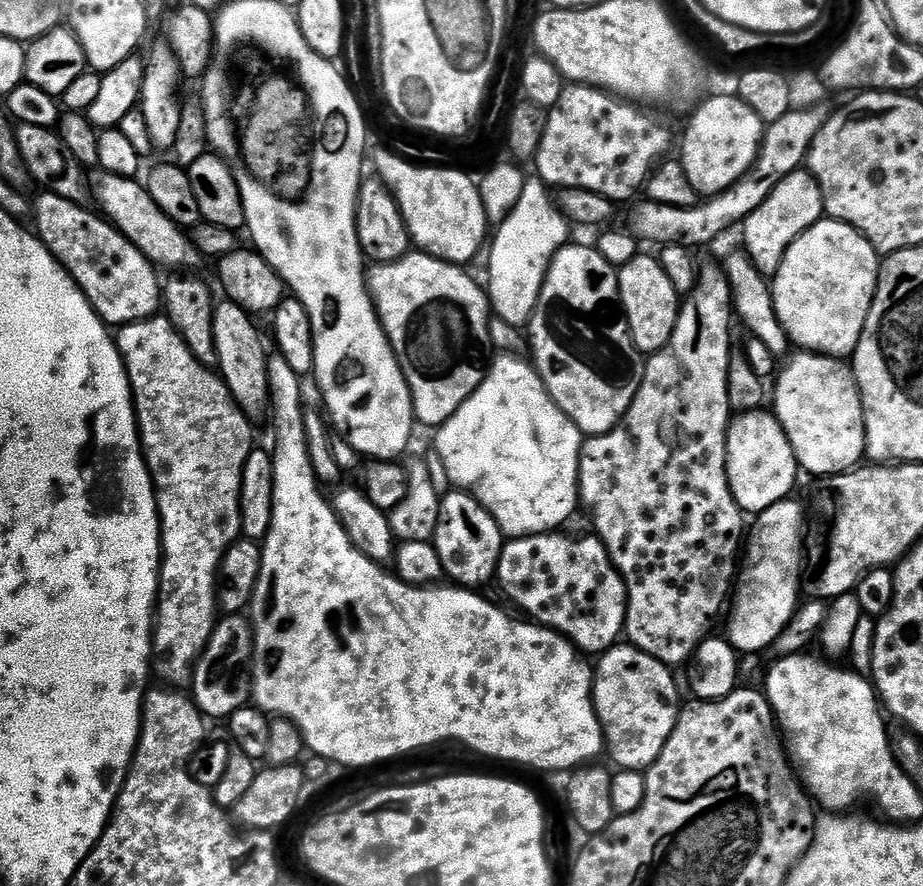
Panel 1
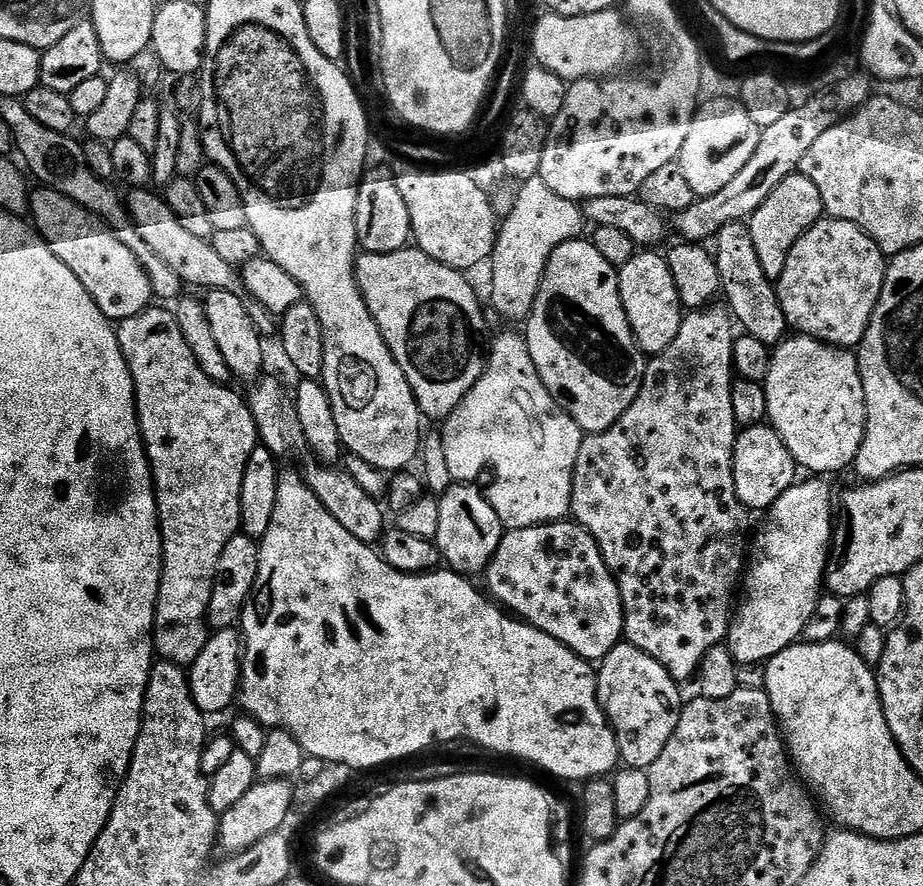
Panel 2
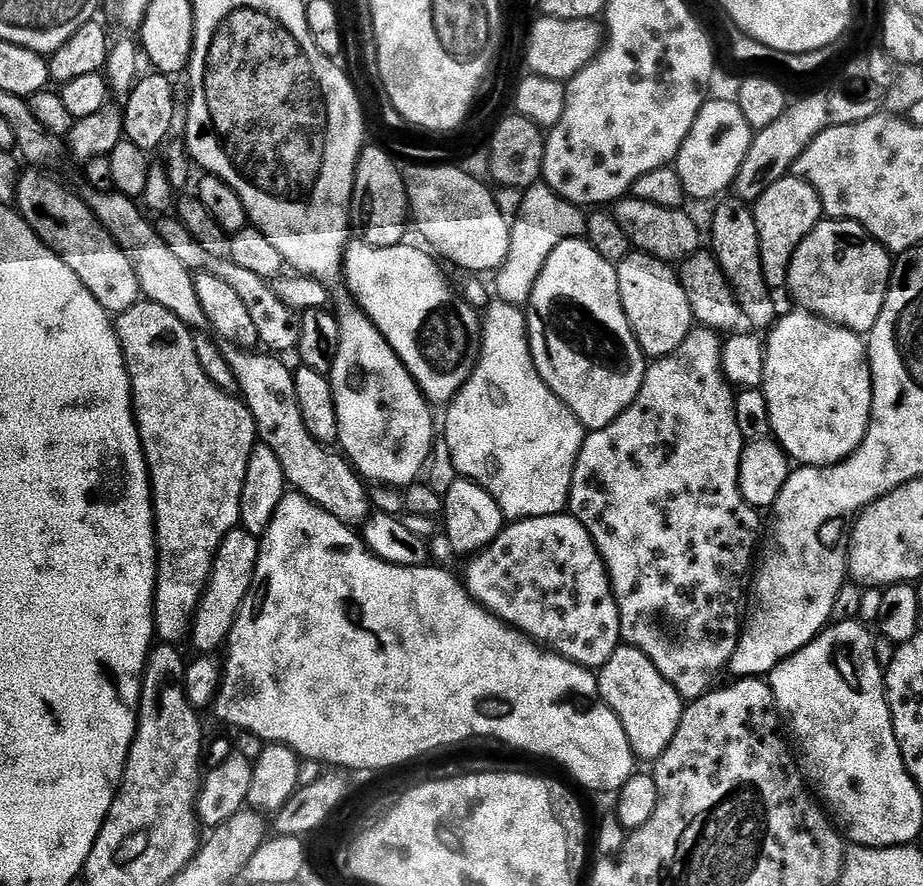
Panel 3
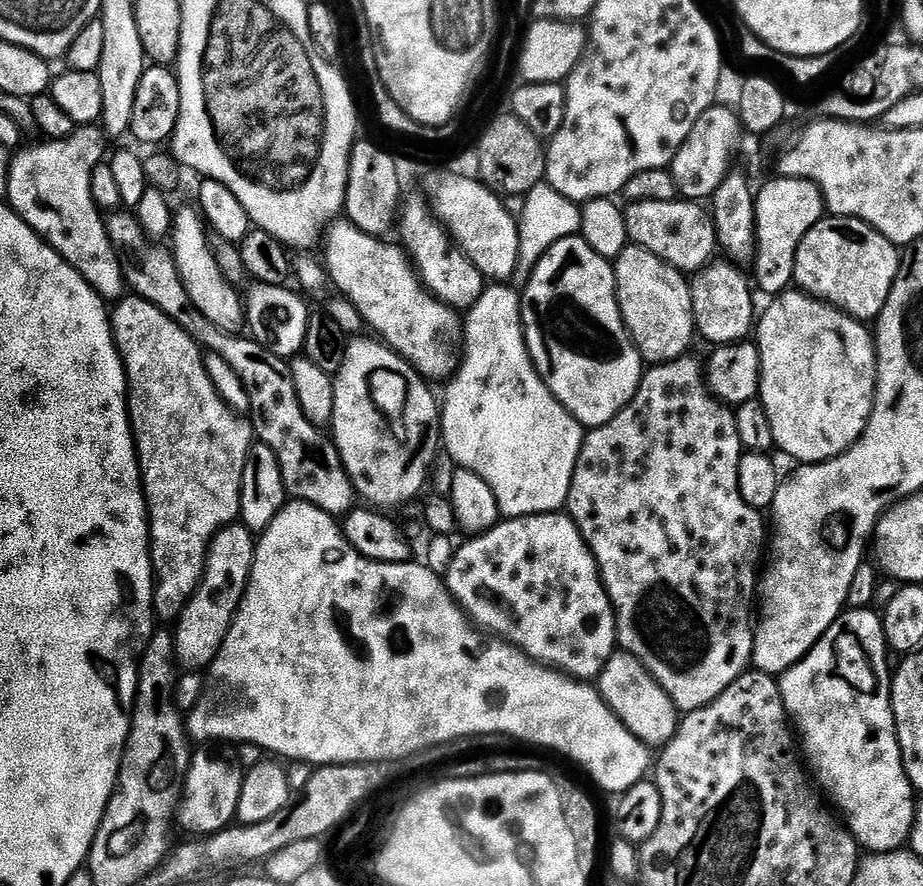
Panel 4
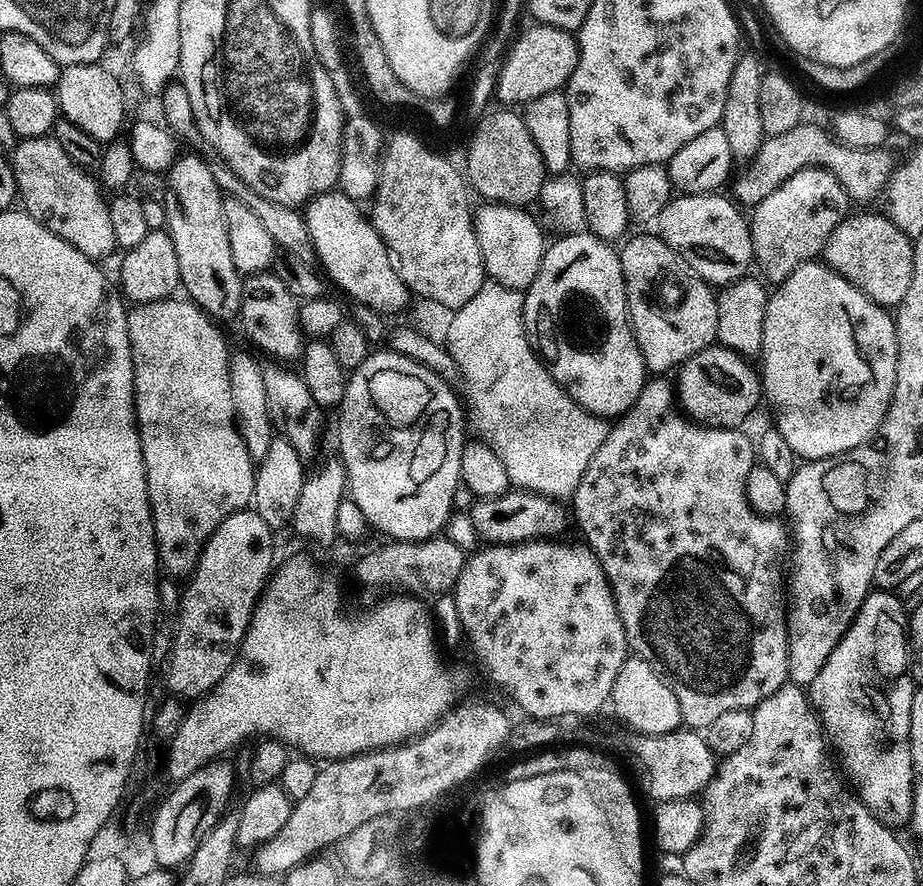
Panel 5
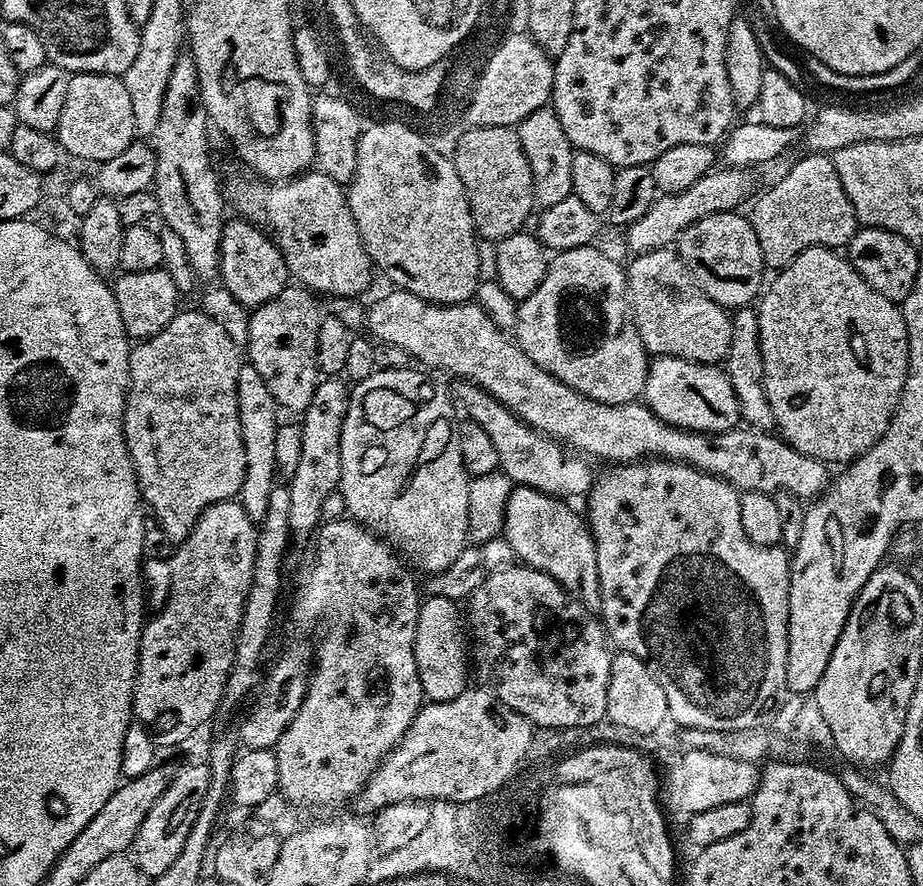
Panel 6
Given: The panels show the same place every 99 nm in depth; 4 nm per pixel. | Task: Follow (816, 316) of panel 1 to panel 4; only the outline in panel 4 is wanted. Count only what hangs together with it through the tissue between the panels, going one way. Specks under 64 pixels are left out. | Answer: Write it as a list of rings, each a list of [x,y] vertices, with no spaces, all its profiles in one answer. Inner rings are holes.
[[[825,215],[798,246],[792,271],[795,287],[861,322],[875,321],[902,267],[902,252],[878,230],[853,216]]]

